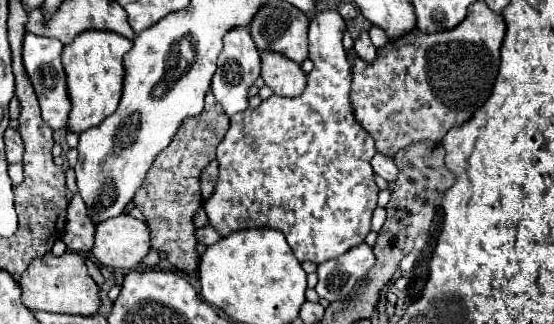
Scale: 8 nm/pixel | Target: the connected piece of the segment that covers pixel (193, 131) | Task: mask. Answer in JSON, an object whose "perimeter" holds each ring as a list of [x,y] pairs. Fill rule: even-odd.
{"perimeter":[[[209,91],[201,115],[189,117],[185,119],[185,123],[181,123],[177,135],[173,135],[169,147],[165,147],[165,151],[157,155],[145,177],[145,183],[133,197],[133,205],[143,213],[151,229],[151,247],[163,251],[167,255],[167,261],[181,271],[195,271],[199,263],[193,225],[193,215],[203,201],[199,193],[199,175],[203,167],[215,159],[215,149],[227,129],[229,123],[219,123],[219,103]]]}

